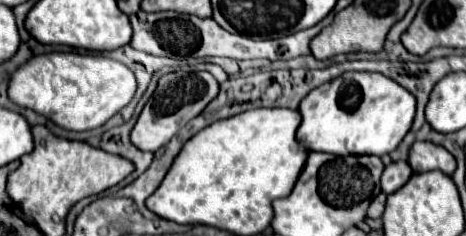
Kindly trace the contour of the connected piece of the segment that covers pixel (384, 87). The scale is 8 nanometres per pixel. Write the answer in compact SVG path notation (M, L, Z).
M343 73L311 91L299 113L303 117L297 139L307 151L333 155L385 155L393 153L409 133L415 119L415 97L379 73Z

